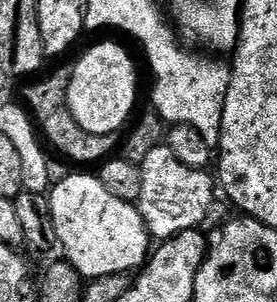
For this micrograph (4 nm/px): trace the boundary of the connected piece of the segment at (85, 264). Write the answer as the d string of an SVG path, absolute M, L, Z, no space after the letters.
M74 171L71 177L63 181L55 180L48 193L50 210L52 211L52 223L56 227L58 245L63 249L65 260L82 275L83 278L116 277L130 275L141 270L145 266L151 252L152 234L146 227L146 221L138 211L137 204L120 199L104 187L104 183L90 171Z

